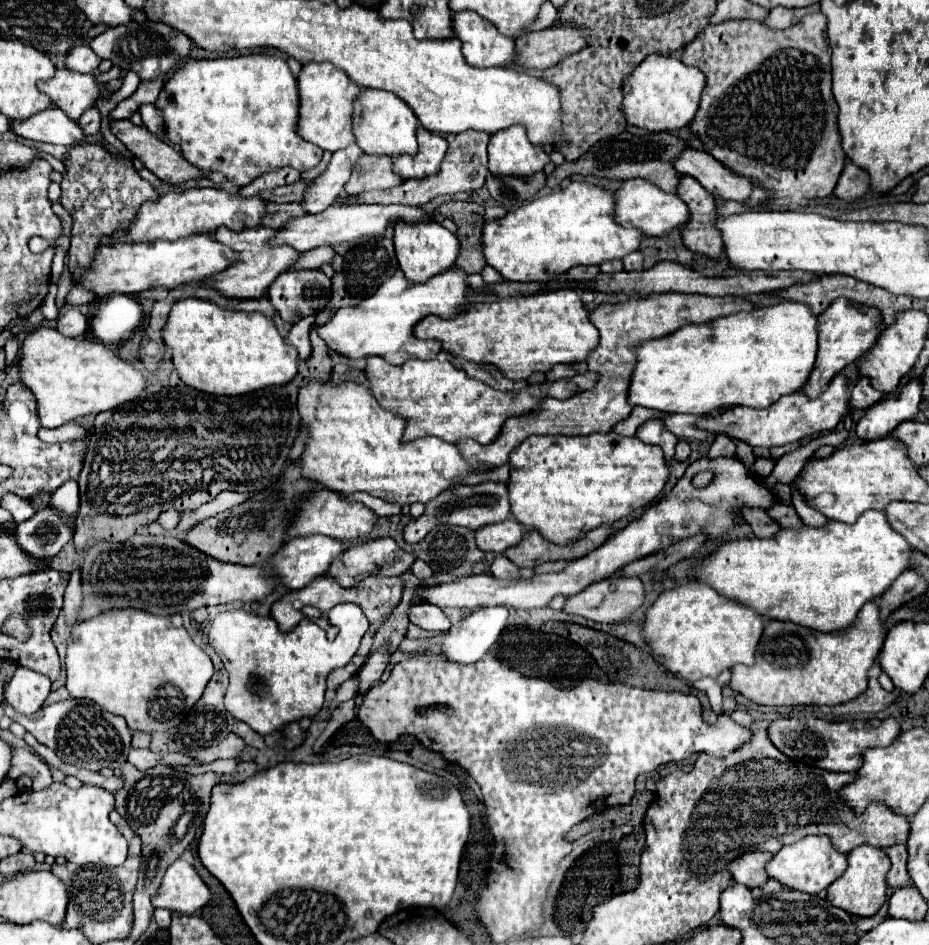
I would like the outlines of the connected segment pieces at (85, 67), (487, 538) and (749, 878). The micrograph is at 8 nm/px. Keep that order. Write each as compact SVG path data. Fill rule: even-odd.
M79 44L69 50L65 64L67 68L73 68L75 72L85 74L85 72L93 72L101 64L101 58L91 50L91 46Z
M515 518L503 520L499 524L489 524L477 530L477 546L481 550L503 554L507 548L517 546L527 536L527 530L517 524Z
M749 852L749 854L733 860L733 864L729 864L729 872L733 874L735 882L739 882L747 888L759 888L769 880L765 866L771 858L773 856L767 852Z

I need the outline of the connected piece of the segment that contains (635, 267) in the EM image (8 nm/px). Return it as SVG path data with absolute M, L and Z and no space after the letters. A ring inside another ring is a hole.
M633 252L623 260L623 270L625 272L641 272L643 270L643 256L641 252Z

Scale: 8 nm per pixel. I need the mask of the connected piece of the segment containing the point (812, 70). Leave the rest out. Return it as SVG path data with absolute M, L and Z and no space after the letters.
M813 12L785 30L773 30L757 20L725 20L709 24L685 46L681 56L685 64L697 66L707 78L701 106L689 124L691 130L699 134L705 152L713 158L773 190L775 200L769 204L777 210L795 210L813 198L831 196L845 166L837 128L837 102L831 92L831 52L825 28L827 18L821 12Z

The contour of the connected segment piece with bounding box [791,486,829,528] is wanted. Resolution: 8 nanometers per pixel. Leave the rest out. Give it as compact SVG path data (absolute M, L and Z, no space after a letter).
M791 486L791 500L793 500L793 506L795 506L795 510L801 516L801 520L803 520L805 526L815 526L817 528L817 526L823 526L823 524L829 522L821 512L817 512L815 508L811 508L807 504L807 500L803 498L803 494L797 492L795 486Z

